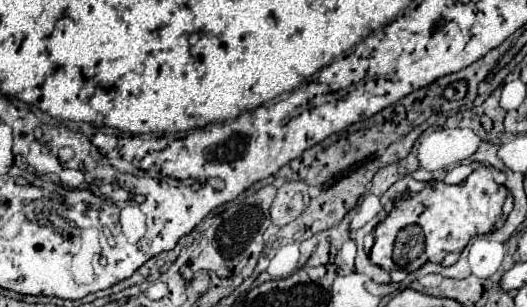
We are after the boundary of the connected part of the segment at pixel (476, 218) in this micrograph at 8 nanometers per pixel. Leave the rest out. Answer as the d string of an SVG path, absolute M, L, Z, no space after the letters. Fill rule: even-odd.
M486 166L476 168L464 182L456 186L448 186L444 182L430 182L428 188L430 194L428 190L400 194L394 200L392 212L386 216L386 220L378 224L378 226L400 226L400 230L404 230L404 226L420 222L420 228L424 230L424 254L420 254L416 262L408 262L412 270L418 270L420 262L440 264L446 254L450 252L460 254L472 236L492 232L502 216L502 204L508 196L506 186L496 184Z

